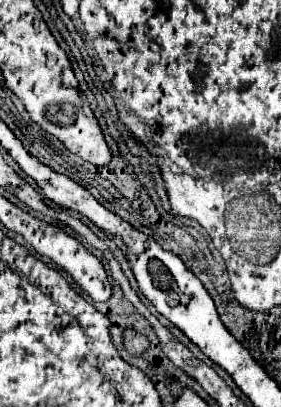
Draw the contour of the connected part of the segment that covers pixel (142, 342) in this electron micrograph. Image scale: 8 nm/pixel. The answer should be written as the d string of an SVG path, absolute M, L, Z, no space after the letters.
M126 327L124 333L122 333L122 337L124 337L124 347L128 349L128 353L132 357L142 357L148 351L148 347L150 347L148 339L144 335L136 333L132 327Z

